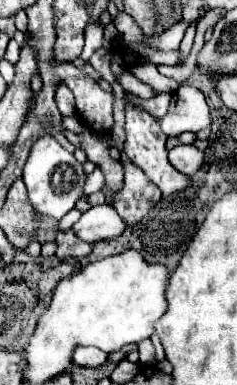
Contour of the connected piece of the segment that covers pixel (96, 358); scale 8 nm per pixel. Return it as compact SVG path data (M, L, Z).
M76 348L72 358L74 358L74 364L78 364L78 366L98 368L108 360L108 354L98 348Z

